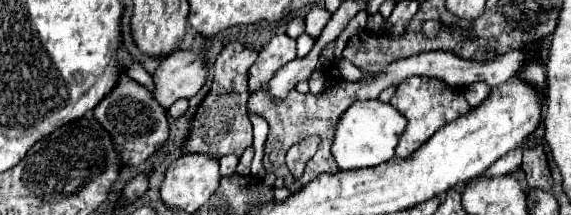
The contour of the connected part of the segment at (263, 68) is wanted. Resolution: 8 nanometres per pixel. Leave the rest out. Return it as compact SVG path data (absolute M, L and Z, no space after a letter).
M288 35L272 37L272 41L260 51L254 67L250 67L250 73L248 73L250 91L254 91L254 87L260 87L262 83L270 81L274 71L278 71L282 65L286 65L294 57L296 57L294 39L290 39Z

